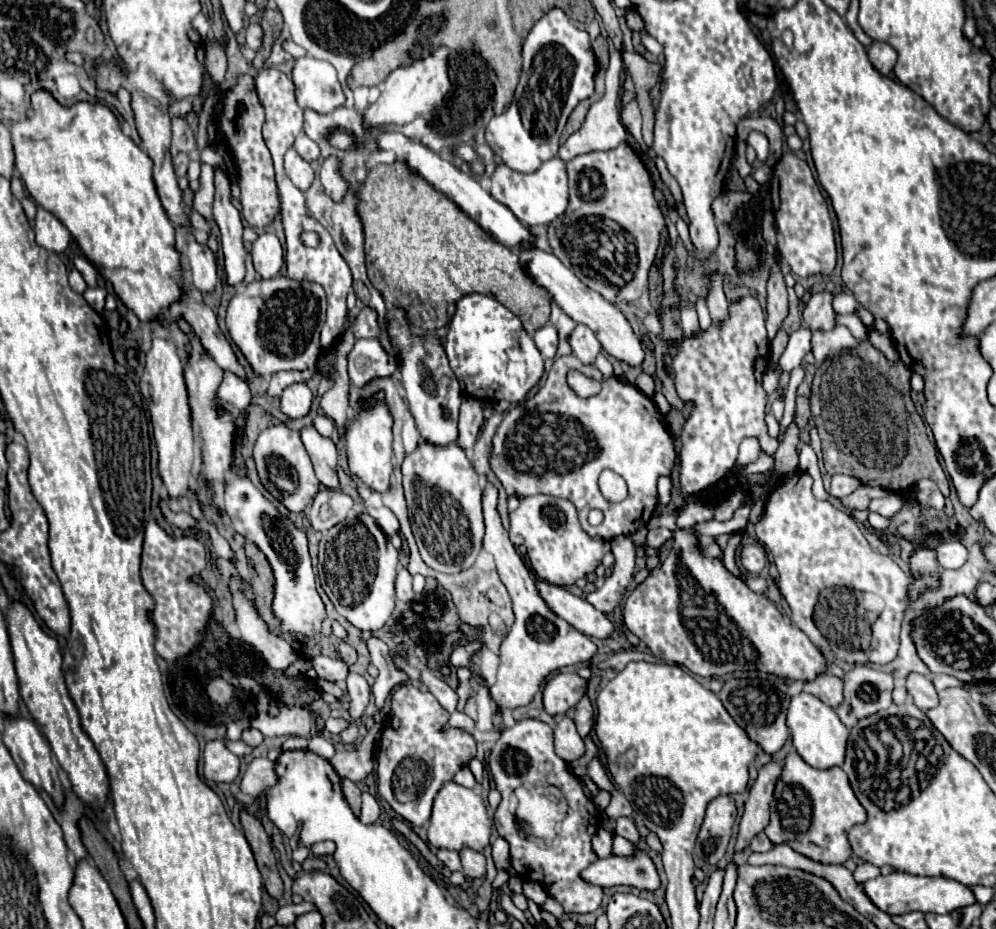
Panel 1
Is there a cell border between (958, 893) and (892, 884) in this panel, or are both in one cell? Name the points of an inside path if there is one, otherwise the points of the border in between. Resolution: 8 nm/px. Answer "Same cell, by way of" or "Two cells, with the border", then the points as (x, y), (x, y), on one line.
Same cell, by way of (950, 888), (920, 894)

